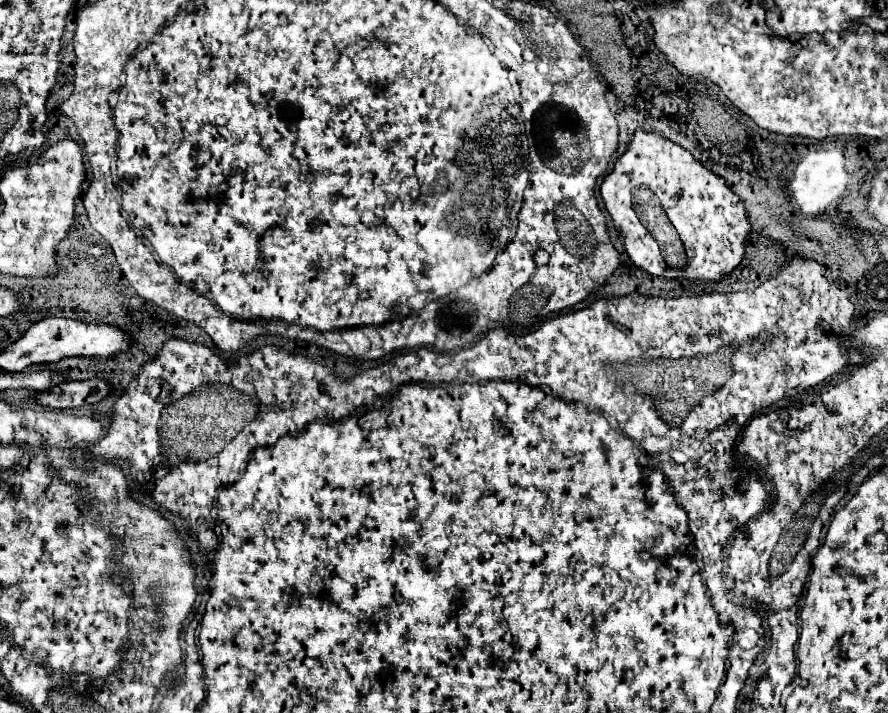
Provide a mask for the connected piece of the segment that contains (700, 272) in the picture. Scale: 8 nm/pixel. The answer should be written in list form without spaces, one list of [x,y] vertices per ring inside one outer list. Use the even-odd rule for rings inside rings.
[[[636,129],[632,133],[632,139],[630,143],[626,145],[626,151],[616,159],[614,163],[614,169],[612,173],[608,173],[604,177],[604,183],[600,187],[602,191],[602,199],[604,199],[604,205],[618,229],[618,235],[626,247],[626,253],[630,255],[630,259],[634,261],[636,267],[648,271],[650,275],[656,275],[656,277],[662,277],[662,275],[678,275],[678,277],[686,277],[690,281],[720,281],[722,277],[730,275],[742,261],[744,257],[744,247],[746,247],[746,239],[752,231],[752,225],[750,225],[750,219],[748,219],[748,213],[746,213],[746,207],[744,203],[740,201],[738,195],[732,193],[732,189],[726,185],[726,181],[712,173],[710,169],[706,169],[702,163],[698,163],[684,147],[672,143],[670,139],[662,137],[660,133],[654,133],[654,131],[644,131],[644,129]],[[638,185],[646,185],[654,191],[654,195],[658,195],[660,203],[662,203],[662,209],[666,211],[670,223],[676,227],[684,247],[686,247],[686,255],[688,255],[688,263],[684,269],[680,271],[672,271],[660,249],[658,249],[658,243],[652,239],[652,235],[644,229],[644,225],[640,223],[638,215],[634,213],[632,209],[632,189],[638,187]]]

